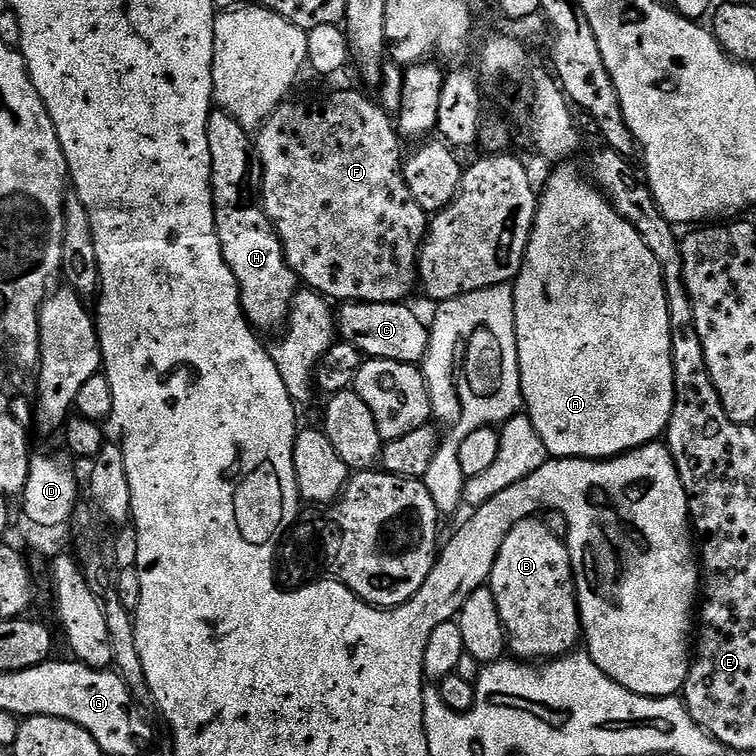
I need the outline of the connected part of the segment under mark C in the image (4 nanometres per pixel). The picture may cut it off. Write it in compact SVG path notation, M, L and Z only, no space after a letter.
M348 302L343 305L344 309L338 312L338 336L341 341L356 347L365 357L374 360L393 360L394 362L406 362L407 364L419 365L428 352L429 325L424 324L407 308L407 303L395 304L361 304Z

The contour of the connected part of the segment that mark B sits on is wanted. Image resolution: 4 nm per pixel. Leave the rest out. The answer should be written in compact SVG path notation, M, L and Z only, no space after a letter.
M539 519L519 520L510 530L510 534L506 534L502 550L498 550L494 570L488 575L486 587L492 591L500 620L504 624L506 644L513 657L524 662L543 662L566 656L581 643L576 579L572 576L572 559L567 543L550 534L550 530Z

